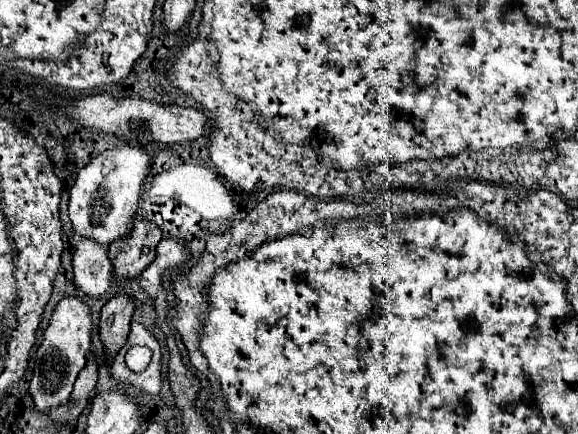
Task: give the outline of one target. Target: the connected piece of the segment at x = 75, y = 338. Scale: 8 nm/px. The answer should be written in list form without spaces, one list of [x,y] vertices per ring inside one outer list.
[[[75,295],[63,297],[55,307],[51,315],[51,323],[43,333],[43,343],[39,345],[35,353],[37,369],[33,371],[29,393],[39,411],[49,411],[51,407],[57,407],[69,401],[73,383],[79,371],[87,363],[87,353],[91,347],[91,333],[93,333],[93,317],[91,317],[89,305],[81,297],[75,297]]]

